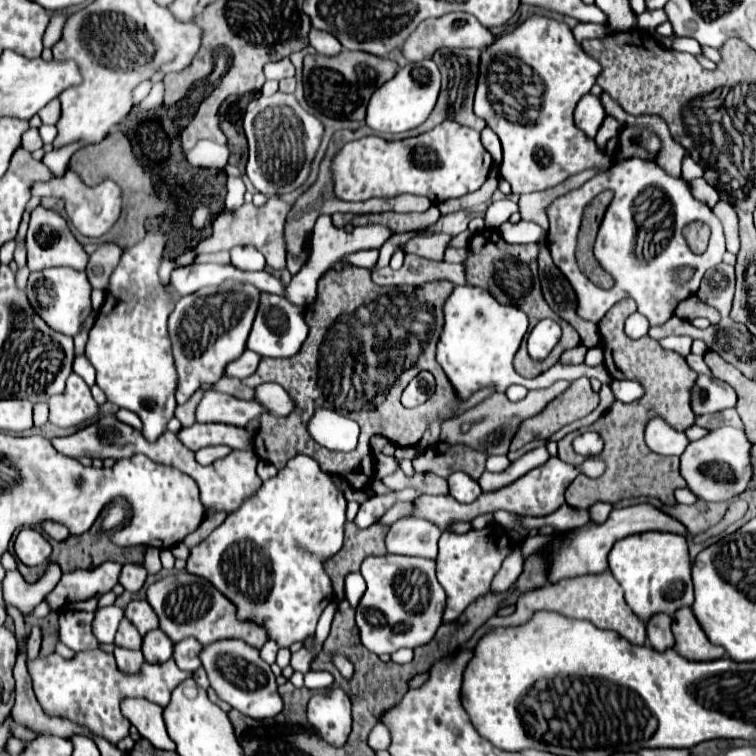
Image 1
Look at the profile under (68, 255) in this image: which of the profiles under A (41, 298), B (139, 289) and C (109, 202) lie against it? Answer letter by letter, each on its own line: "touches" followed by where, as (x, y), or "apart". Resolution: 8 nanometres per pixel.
A: touches (58, 266)
B: apart
C: touches (69, 222)

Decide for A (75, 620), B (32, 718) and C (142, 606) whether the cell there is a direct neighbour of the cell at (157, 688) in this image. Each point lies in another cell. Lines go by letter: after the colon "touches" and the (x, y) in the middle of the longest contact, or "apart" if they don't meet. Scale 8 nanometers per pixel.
A: touches (86, 650)
B: touches (45, 711)
C: apart

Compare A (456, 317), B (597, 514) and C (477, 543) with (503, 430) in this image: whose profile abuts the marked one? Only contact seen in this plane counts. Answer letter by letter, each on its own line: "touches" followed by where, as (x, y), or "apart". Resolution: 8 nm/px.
A: touches (550, 384)
B: apart
C: apart

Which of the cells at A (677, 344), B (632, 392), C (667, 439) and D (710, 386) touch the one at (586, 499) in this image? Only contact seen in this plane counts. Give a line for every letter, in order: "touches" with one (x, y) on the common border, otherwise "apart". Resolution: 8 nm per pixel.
A: touches (669, 349)
B: touches (640, 387)
C: touches (664, 423)
D: touches (688, 396)

